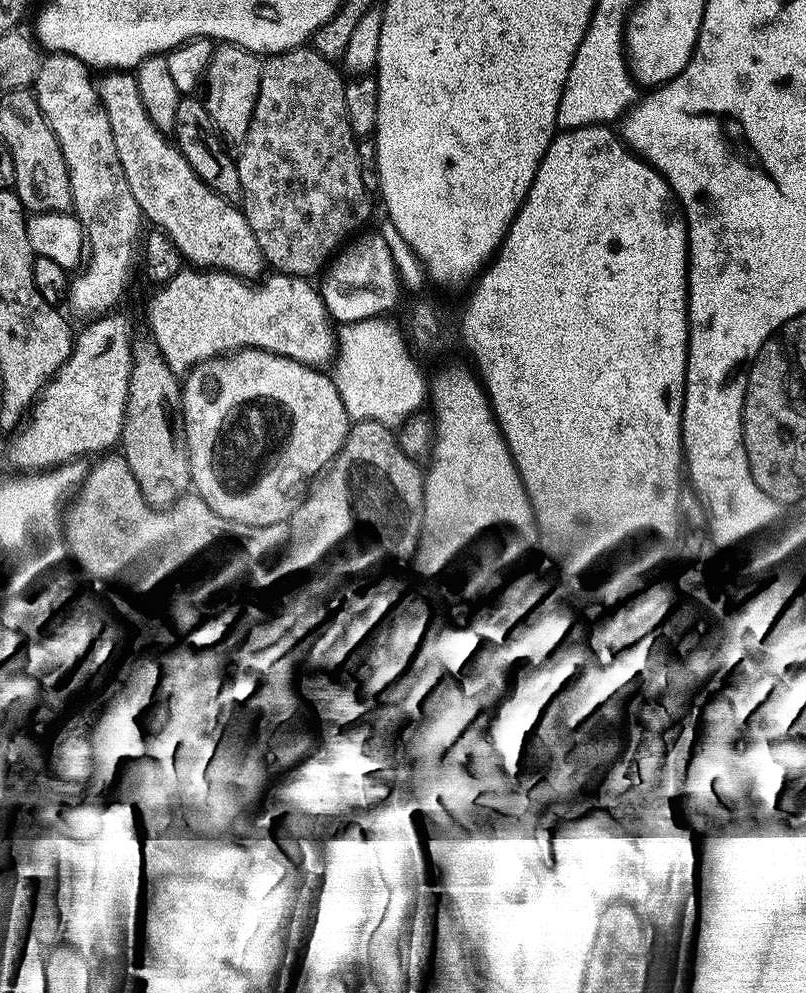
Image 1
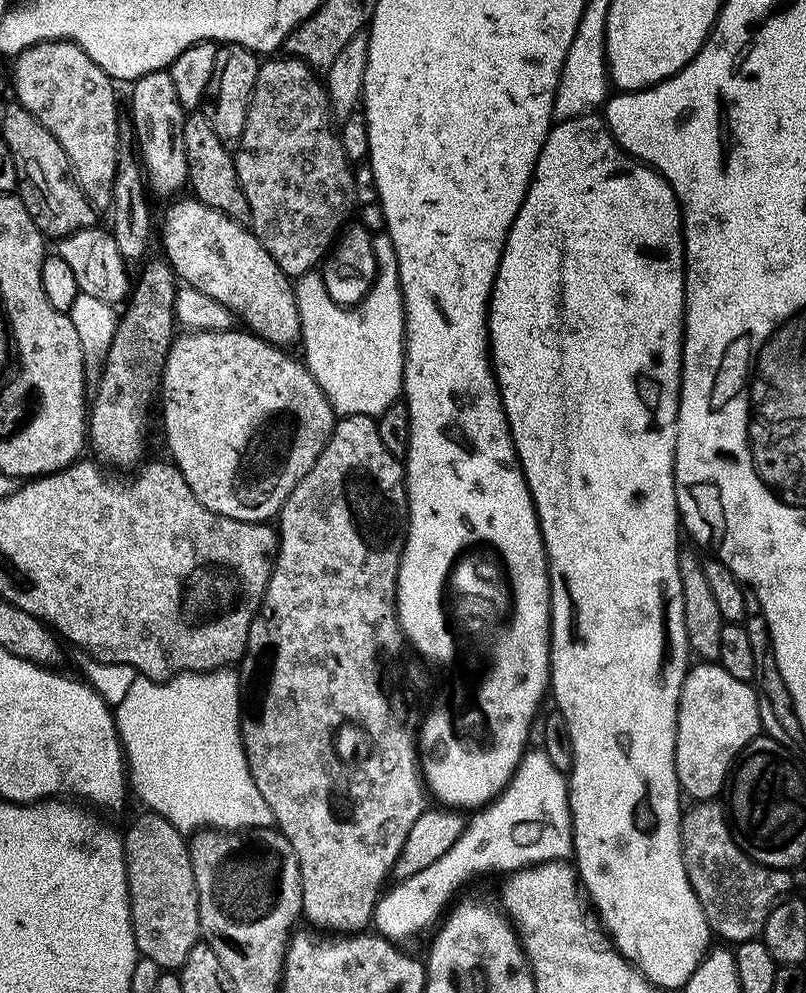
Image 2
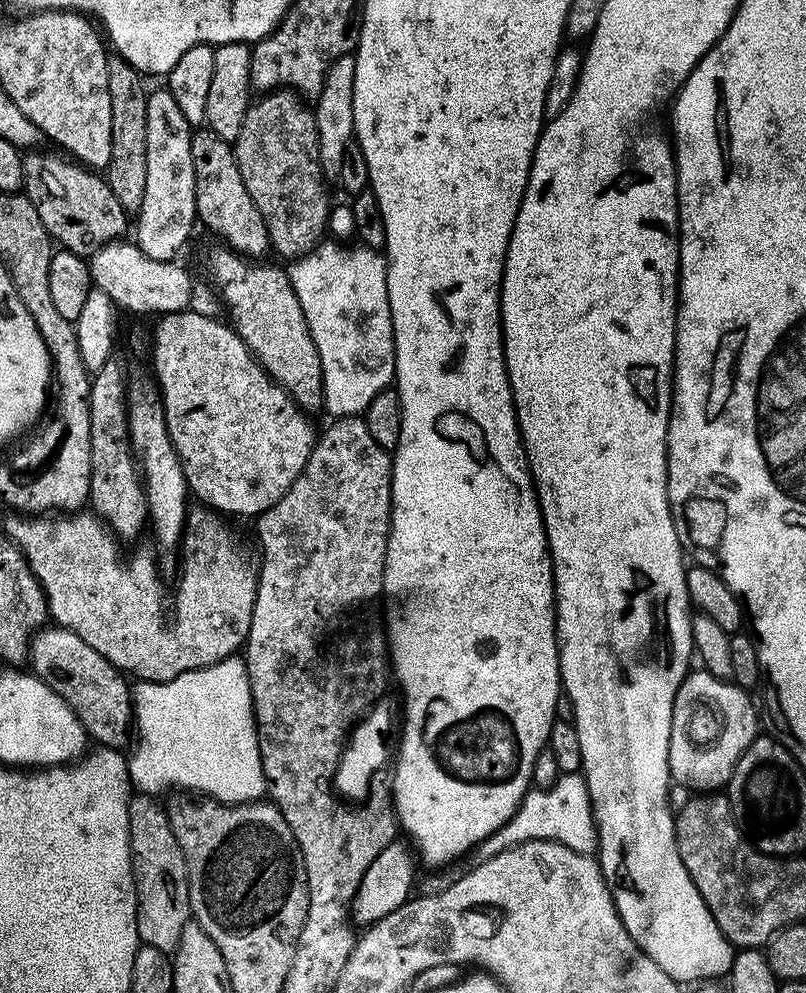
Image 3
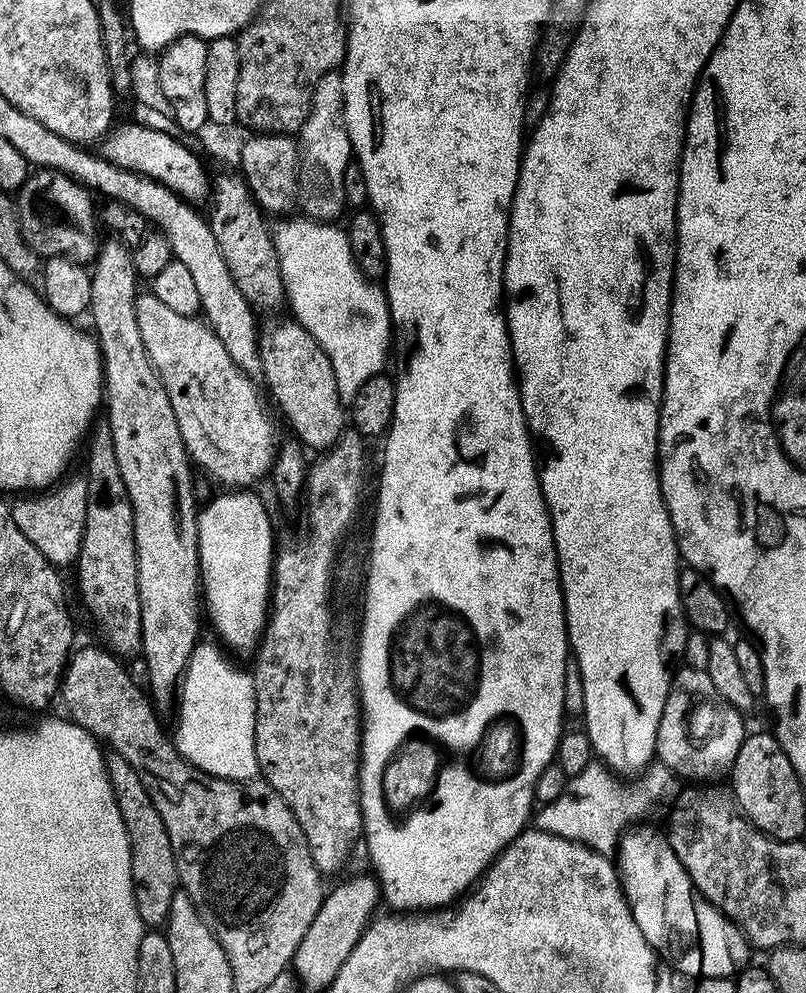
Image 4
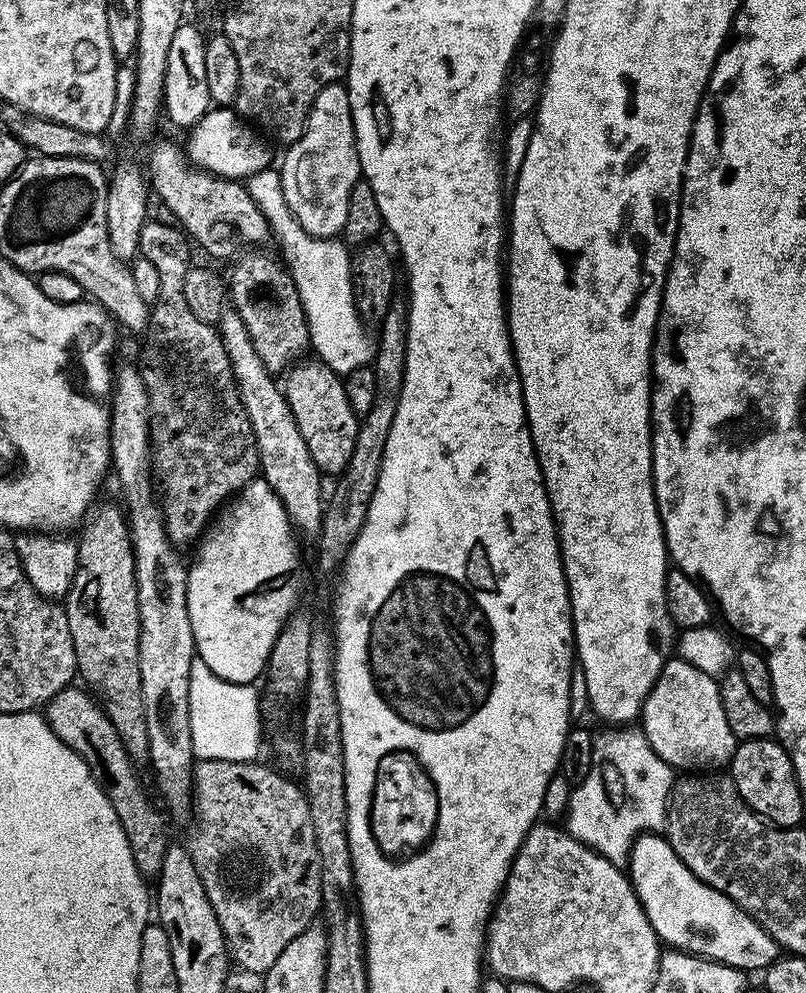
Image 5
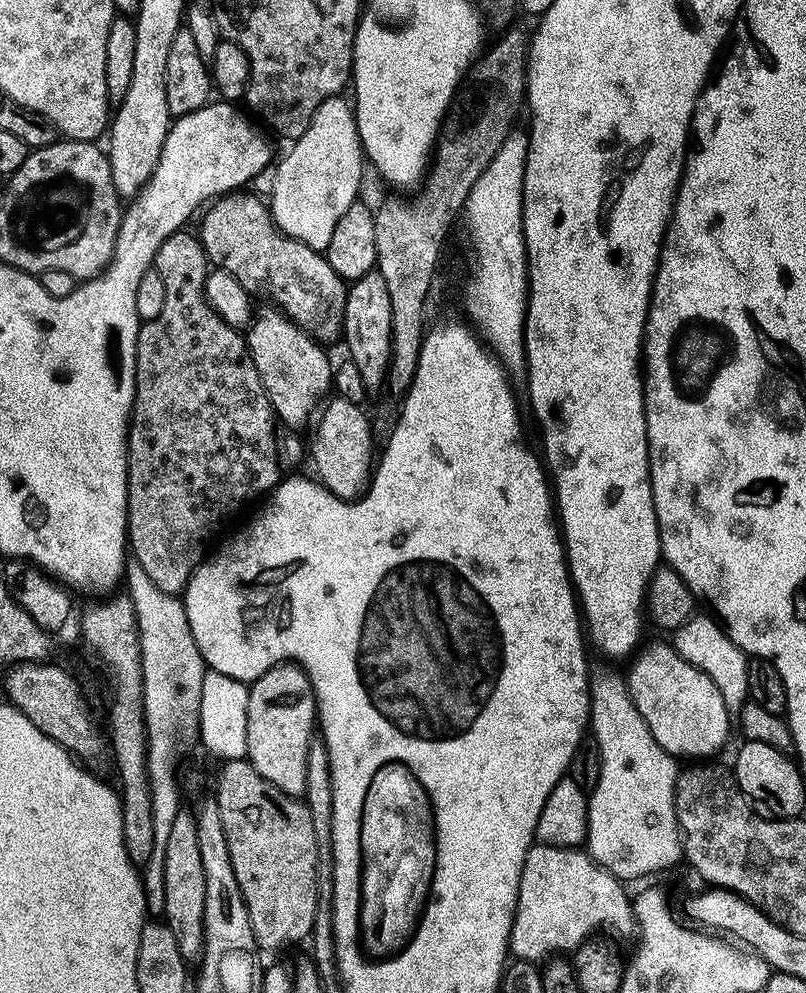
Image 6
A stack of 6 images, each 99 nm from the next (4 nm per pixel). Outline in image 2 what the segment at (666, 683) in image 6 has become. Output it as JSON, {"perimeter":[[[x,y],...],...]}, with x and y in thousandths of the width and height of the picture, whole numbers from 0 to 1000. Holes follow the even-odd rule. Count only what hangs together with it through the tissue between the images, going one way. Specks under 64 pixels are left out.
{"perimeter":[[[864,667],[855,672],[854,678],[849,680],[839,720],[839,782],[850,803],[860,802],[860,807],[872,808],[888,806],[892,798],[895,797],[895,801],[900,797],[913,760],[932,745],[944,740],[944,712],[945,705],[939,694],[927,685],[917,685],[901,679],[901,675],[891,667]]]}

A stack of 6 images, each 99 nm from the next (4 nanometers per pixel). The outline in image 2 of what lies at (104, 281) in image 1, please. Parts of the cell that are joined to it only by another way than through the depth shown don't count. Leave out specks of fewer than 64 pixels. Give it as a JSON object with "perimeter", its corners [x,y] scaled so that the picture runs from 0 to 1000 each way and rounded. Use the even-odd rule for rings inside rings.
{"perimeter":[[[55,40],[51,44],[27,50],[19,57],[15,68],[15,89],[20,92],[19,104],[26,105],[67,139],[72,139],[72,147],[82,151],[82,159],[87,166],[88,176],[107,199],[120,211],[134,211],[139,207],[139,192],[141,191],[143,172],[146,171],[148,155],[151,148],[149,142],[150,122],[144,122],[144,93],[139,78],[133,77],[107,54],[107,50],[97,47],[91,40]]]}

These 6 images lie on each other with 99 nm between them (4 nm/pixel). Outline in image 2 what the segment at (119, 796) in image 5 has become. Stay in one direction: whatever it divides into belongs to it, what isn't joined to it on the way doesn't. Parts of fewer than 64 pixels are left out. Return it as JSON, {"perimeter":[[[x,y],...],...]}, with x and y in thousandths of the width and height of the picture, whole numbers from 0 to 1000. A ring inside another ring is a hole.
{"perimeter":[[[184,816],[153,839],[154,867],[159,873],[159,907],[164,921],[164,936],[169,958],[175,964],[195,970],[201,977],[222,977],[236,957],[249,946],[246,920],[246,896],[241,888],[241,872],[233,859],[234,847],[205,822]]]}

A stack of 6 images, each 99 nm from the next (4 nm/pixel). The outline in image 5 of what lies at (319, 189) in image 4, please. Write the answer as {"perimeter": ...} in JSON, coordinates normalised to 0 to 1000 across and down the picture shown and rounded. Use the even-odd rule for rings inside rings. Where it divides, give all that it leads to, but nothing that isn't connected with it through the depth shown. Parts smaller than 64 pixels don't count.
{"perimeter":[[[426,84],[406,85],[395,95],[377,137],[354,153],[346,175],[355,205],[386,238],[418,239],[428,228],[434,193],[449,177],[434,99]]]}

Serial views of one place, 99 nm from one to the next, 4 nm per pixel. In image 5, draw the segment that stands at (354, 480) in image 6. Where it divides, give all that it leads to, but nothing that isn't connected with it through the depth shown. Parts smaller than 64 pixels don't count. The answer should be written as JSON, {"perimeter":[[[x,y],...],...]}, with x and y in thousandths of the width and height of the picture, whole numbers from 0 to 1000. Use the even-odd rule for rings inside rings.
{"perimeter":[[[396,361],[377,363],[367,367],[350,382],[350,394],[360,413],[365,417],[365,425],[370,425],[370,433],[380,445],[380,453],[385,453],[385,461],[397,470],[398,476],[421,477],[432,470],[434,457],[439,457],[439,445],[444,441],[447,423],[433,403],[433,392],[427,392],[428,384],[409,369],[404,369]]]}

